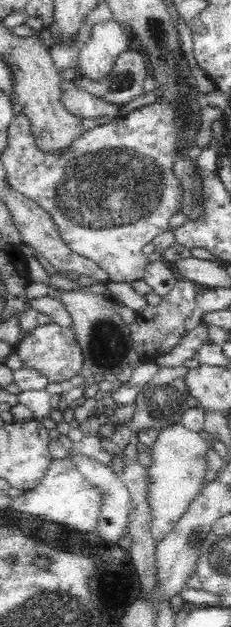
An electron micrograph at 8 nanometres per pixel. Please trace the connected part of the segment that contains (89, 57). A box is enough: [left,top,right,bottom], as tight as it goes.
[78,19,130,79]

